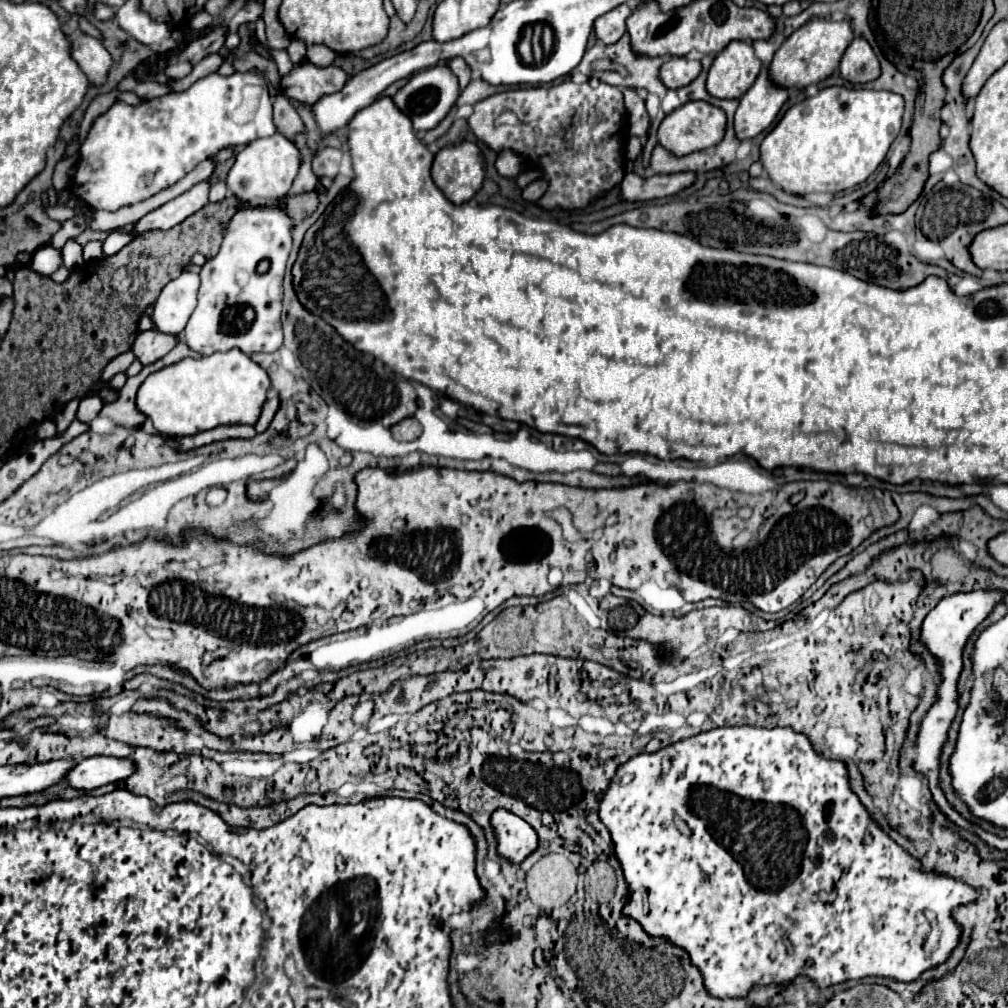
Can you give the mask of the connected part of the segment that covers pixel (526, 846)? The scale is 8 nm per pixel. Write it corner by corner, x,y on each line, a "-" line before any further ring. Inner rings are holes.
506,808
494,810
490,824
496,834
496,852
512,864
520,864
538,848
536,830
520,816

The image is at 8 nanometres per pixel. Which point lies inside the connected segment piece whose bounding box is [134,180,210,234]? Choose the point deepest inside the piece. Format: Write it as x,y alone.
176,211

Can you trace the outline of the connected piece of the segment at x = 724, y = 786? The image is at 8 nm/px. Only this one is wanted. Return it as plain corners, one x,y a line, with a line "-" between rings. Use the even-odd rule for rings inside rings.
734,726
734,728
714,728
708,732
700,732
688,740
680,740
670,744
664,750
654,754
638,754
626,764
622,764
612,780
606,798
600,802
600,820
612,834
614,854
622,864
626,882
630,886
630,902
626,904
624,914
644,924
644,930
652,936
664,936
676,946
688,950
694,966
702,970
704,986
712,996
718,998
744,998
754,984
780,984
790,982
798,974
810,976
818,986
826,988
832,984
840,984
846,980
860,980
866,976
886,976
902,982
916,980
924,970
942,964
954,946
958,944
960,928
952,920
952,910
960,904
968,904
978,900
980,892
970,888
964,882
954,878
946,878
940,874
926,874
920,870
920,864
906,854
890,836
878,828
878,824
868,816
858,796
848,786
846,766
836,760
826,760
816,754
806,736
796,734
790,728
756,728
756,726
-
664,758
670,758
668,774
662,766
-
688,812
696,818
696,822
686,822
-
818,890
836,892
836,900
832,904
822,904
816,898
-
938,928
938,948
924,948
930,932
-
788,938
794,946
790,954
784,940

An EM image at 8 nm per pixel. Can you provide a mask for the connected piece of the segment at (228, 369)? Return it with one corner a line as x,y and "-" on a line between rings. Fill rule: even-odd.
238,348
216,352
202,358
184,358
156,374
150,374
138,390
136,404
152,422
154,428
172,438
194,436
216,426
254,426
262,406
268,400
270,378
266,370

